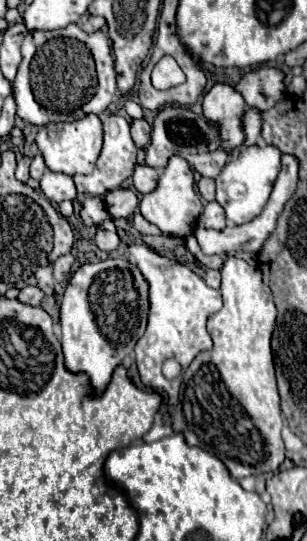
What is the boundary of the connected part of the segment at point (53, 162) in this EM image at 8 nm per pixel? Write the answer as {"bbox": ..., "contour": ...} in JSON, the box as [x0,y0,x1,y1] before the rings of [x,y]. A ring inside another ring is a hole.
{"bbox":[36,115,102,175],"contour":[[[86,115],[84,119],[72,123],[48,123],[38,129],[36,145],[50,171],[60,171],[64,175],[88,175],[92,173],[102,149],[102,123],[96,115]]]}

